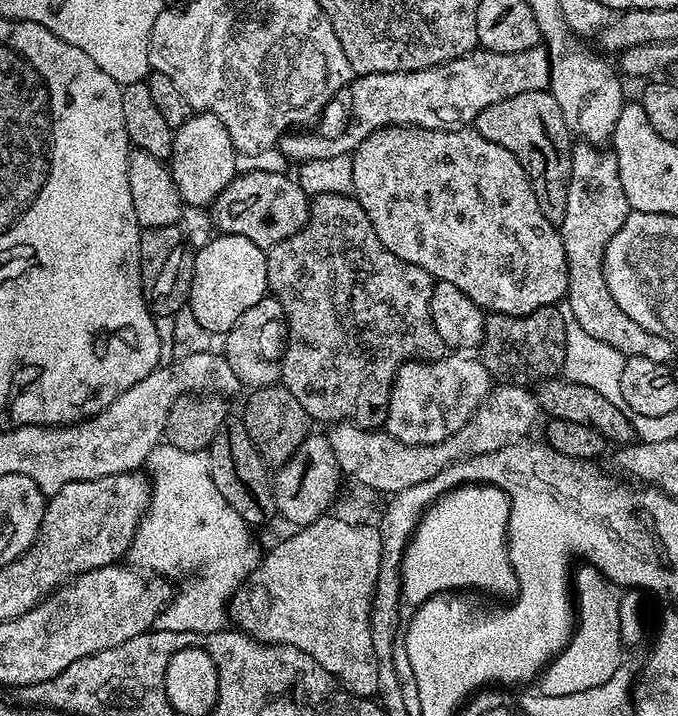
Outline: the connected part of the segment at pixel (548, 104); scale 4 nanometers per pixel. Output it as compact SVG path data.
M551 91L514 94L514 98L494 102L478 114L474 127L478 134L482 134L482 138L498 142L498 146L510 150L510 154L518 158L522 170L526 170L530 178L534 198L538 198L542 214L551 224L559 225L560 219L566 214L574 140Z

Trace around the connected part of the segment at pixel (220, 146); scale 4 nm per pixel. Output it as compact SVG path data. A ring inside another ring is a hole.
M196 112L180 128L175 129L172 137L172 154L170 167L174 186L178 186L178 194L189 209L207 209L226 190L226 186L237 176L236 148L230 142L230 134L226 134L226 126L218 122L218 118L209 112Z

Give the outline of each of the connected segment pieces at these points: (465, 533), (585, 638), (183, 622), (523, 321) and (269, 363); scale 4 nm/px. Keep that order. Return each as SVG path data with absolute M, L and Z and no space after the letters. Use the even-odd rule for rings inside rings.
M456 488L433 502L421 515L403 552L401 561L401 599L412 608L421 607L430 598L472 586L494 598L513 599L517 592L517 579L507 561L508 540L492 540L484 528L444 528L452 524L452 496Z
M592 565L579 566L572 574L576 597L576 625L572 637L563 651L546 667L540 680L541 691L552 696L572 695L603 685L624 660L624 645L620 632L620 602L623 589Z
M161 442L149 454L146 472L152 485L152 497L128 548L127 563L160 578L192 576L196 572L196 576L190 577L184 589L181 592L179 589L168 601L164 611L158 614L155 627L162 632L221 631L226 624L226 602L231 601L262 559L261 553L256 553L256 544L252 541L253 529L236 513L234 506L230 506L230 502L218 494L218 486L214 486L214 478L210 474L207 451L178 450L178 446Z
M559 307L539 308L525 316L494 312L484 317L484 343L478 352L493 381L502 384L535 386L542 380L559 377L566 358L565 313Z
M271 294L263 296L228 332L223 333L222 354L230 362L230 370L238 374L245 389L265 388L280 380L280 363L284 357L284 341L288 339L288 323L282 310L282 302Z

